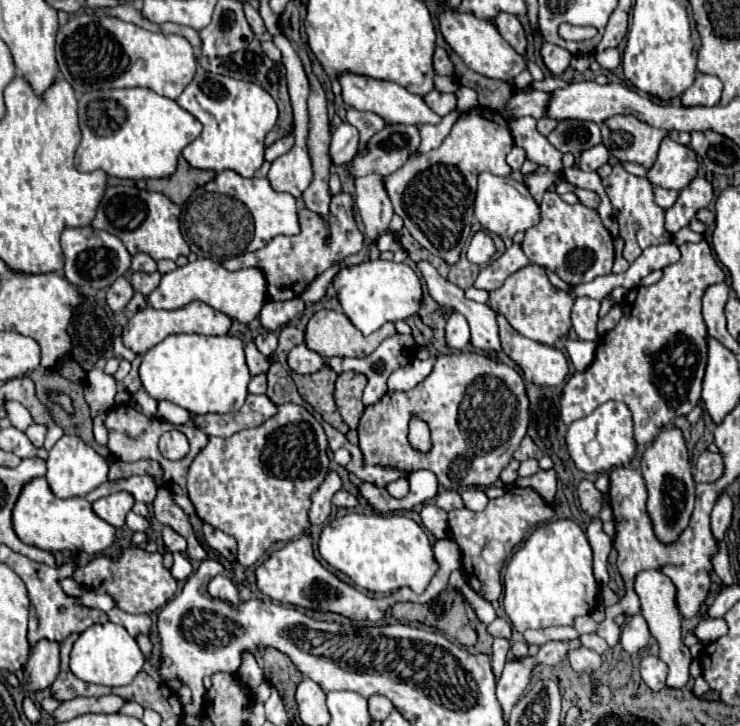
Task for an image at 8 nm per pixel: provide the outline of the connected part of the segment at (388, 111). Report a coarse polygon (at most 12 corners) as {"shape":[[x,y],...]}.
{"shape":[[337,75],[343,101],[387,125],[439,123],[419,95],[393,81]]}

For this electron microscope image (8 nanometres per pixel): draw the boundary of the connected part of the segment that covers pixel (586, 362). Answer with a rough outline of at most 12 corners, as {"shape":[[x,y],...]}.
{"shape":[[563,339],[577,371],[591,365],[595,343]]}

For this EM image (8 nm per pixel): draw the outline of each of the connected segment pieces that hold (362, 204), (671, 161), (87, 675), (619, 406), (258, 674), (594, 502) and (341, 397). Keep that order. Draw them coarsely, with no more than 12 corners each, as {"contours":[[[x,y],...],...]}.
{"contours":[[[379,175],[355,179],[369,239],[389,233],[393,209]],[[665,137],[647,179],[681,191],[699,163],[691,147]],[[95,623],[71,649],[87,683],[129,685],[143,669],[137,641],[115,623]],[[607,401],[571,423],[567,451],[585,473],[637,453],[629,407]],[[249,651],[241,655],[239,679],[249,687],[265,681]],[[593,481],[579,483],[579,501],[589,517],[601,509],[601,491]],[[341,373],[335,403],[343,421],[357,429],[367,377]]]}

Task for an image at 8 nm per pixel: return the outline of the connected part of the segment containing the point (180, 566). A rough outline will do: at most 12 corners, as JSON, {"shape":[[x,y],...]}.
{"shape":[[173,553],[171,575],[185,581],[193,567],[183,553]]}

